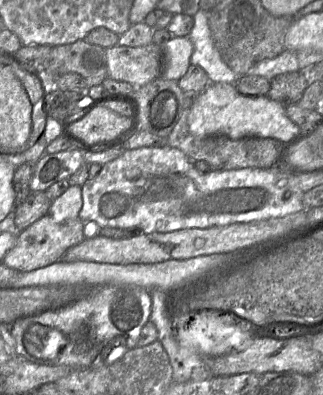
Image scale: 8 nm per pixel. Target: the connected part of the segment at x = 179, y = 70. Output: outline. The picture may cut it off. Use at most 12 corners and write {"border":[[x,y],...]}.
{"border":[[188,36],[172,37],[162,49],[160,77],[179,81],[191,65]]}

